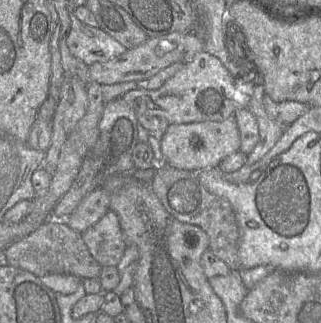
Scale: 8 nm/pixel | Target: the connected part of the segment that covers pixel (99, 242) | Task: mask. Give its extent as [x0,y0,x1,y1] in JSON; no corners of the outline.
[81,210,127,267]

